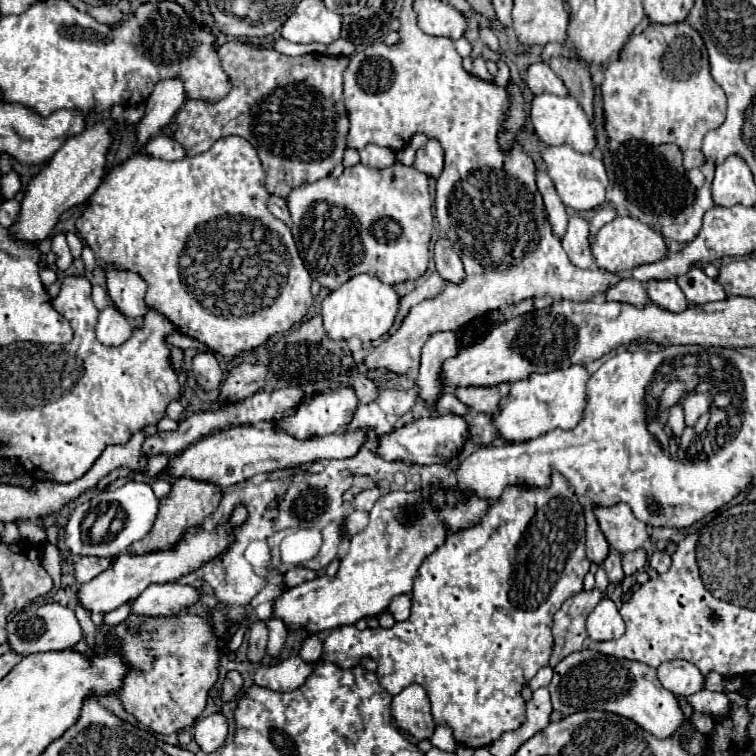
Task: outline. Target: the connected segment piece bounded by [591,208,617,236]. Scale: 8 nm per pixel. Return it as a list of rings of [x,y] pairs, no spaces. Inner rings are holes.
[[[601,208],[601,210],[595,214],[595,218],[591,220],[591,236],[595,236],[597,230],[599,230],[601,226],[609,224],[611,218],[615,218],[615,216],[617,216],[617,210],[613,210],[613,208]]]

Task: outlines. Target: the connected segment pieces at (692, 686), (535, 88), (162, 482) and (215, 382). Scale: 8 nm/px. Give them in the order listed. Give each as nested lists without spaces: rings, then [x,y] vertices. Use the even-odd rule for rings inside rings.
[[[671,660],[657,668],[657,678],[663,688],[675,696],[689,696],[705,688],[699,668],[687,660]]]
[[[537,62],[537,64],[529,66],[525,82],[527,82],[527,88],[533,94],[545,94],[545,92],[547,94],[557,94],[557,96],[567,96],[569,94],[563,80],[543,62]]]
[[[159,476],[159,478],[151,484],[151,488],[153,488],[153,492],[155,492],[157,498],[163,498],[163,496],[169,494],[169,490],[171,490],[171,482],[169,482],[165,476]]]
[[[201,352],[195,356],[193,374],[203,390],[217,390],[223,380],[223,372],[211,352]]]

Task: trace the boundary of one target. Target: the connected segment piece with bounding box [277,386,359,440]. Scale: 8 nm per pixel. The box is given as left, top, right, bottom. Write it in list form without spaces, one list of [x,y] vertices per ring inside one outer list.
[[[339,386],[339,388],[331,388],[331,390],[315,394],[313,398],[303,402],[303,406],[299,406],[299,410],[291,418],[283,418],[281,422],[277,422],[277,426],[281,430],[285,430],[287,434],[301,438],[301,440],[309,438],[309,436],[325,436],[331,432],[345,430],[349,426],[349,422],[353,420],[357,406],[359,406],[357,392],[351,386]]]

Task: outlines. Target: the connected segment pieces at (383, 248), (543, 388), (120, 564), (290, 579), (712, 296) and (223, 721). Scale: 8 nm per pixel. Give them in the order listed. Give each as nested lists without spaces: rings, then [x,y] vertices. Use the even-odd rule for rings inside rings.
[[[401,162],[381,170],[355,164],[339,178],[327,176],[315,184],[295,186],[287,196],[299,256],[311,278],[331,292],[363,272],[385,284],[423,276],[435,234],[431,206],[429,176]]]
[[[573,364],[565,370],[553,370],[549,374],[531,374],[531,378],[511,384],[509,396],[501,402],[499,412],[493,414],[499,436],[509,442],[527,442],[555,428],[575,428],[585,414],[587,382],[589,372],[585,370],[585,366]]]
[[[237,504],[225,524],[219,524],[213,528],[211,534],[203,534],[201,526],[189,528],[179,542],[165,550],[165,552],[147,552],[147,554],[119,554],[119,558],[113,560],[113,564],[99,576],[95,576],[91,582],[83,584],[79,588],[77,598],[83,602],[83,606],[89,612],[111,612],[119,608],[121,604],[135,600],[147,586],[151,584],[165,584],[165,582],[177,582],[181,576],[187,576],[201,568],[203,564],[219,558],[229,550],[229,546],[235,542],[235,530],[247,522],[247,508],[245,504]]]
[[[293,566],[283,574],[283,588],[295,588],[307,580],[313,580],[317,574],[303,566]]]
[[[695,266],[695,270],[689,270],[687,274],[683,274],[683,278],[677,278],[677,284],[685,292],[685,296],[691,304],[709,304],[709,302],[719,302],[719,300],[727,298],[725,290],[719,286],[719,282],[707,278],[699,266]]]
[[[211,714],[197,722],[195,742],[203,752],[215,752],[225,744],[227,738],[227,718],[223,714]]]

